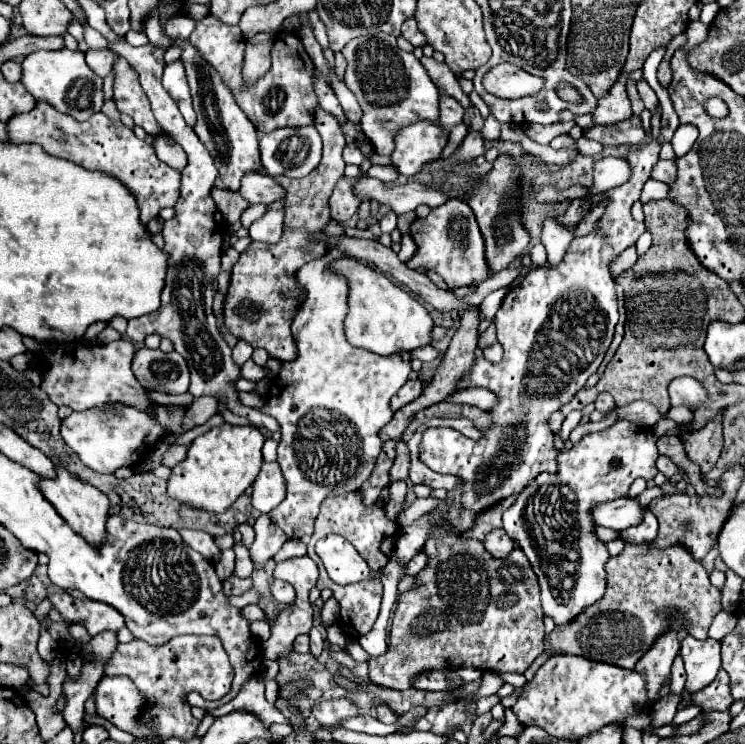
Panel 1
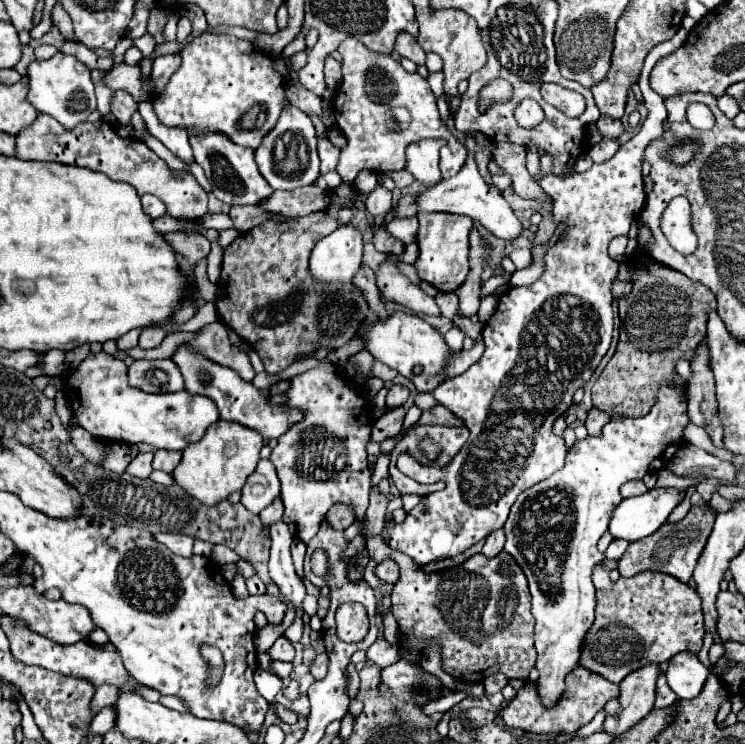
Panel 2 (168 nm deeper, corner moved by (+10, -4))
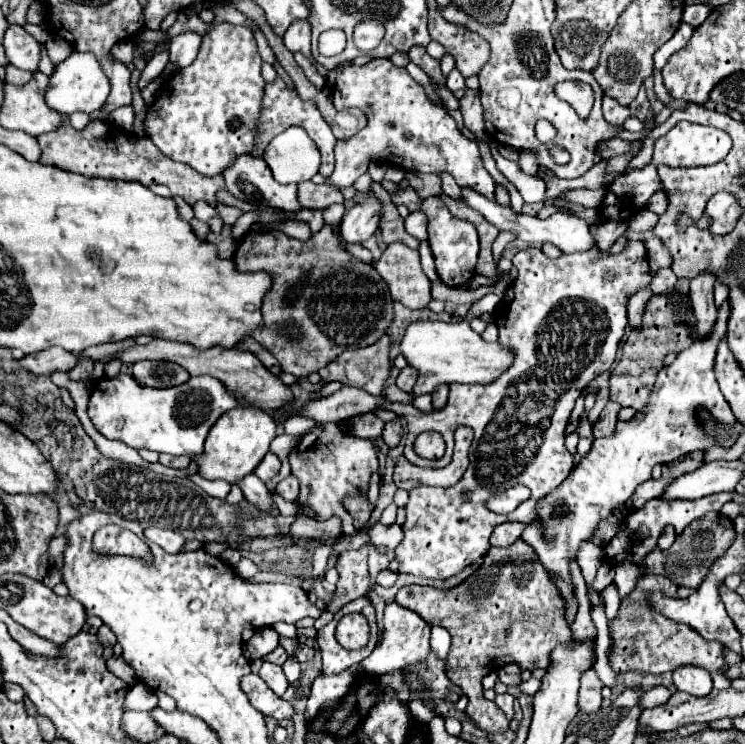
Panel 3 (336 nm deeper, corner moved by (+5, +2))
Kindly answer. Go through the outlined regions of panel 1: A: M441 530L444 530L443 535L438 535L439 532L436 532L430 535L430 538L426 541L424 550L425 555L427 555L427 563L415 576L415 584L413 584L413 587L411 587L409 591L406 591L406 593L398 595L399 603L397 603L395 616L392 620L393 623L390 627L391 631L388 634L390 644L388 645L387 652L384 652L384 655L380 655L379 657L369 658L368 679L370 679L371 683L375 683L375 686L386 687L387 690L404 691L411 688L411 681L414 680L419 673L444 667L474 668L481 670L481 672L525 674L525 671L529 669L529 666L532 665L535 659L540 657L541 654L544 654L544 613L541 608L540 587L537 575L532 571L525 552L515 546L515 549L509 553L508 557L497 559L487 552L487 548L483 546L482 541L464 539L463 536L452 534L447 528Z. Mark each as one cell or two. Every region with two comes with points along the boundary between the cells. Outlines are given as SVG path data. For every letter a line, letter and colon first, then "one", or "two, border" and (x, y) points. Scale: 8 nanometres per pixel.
A: one

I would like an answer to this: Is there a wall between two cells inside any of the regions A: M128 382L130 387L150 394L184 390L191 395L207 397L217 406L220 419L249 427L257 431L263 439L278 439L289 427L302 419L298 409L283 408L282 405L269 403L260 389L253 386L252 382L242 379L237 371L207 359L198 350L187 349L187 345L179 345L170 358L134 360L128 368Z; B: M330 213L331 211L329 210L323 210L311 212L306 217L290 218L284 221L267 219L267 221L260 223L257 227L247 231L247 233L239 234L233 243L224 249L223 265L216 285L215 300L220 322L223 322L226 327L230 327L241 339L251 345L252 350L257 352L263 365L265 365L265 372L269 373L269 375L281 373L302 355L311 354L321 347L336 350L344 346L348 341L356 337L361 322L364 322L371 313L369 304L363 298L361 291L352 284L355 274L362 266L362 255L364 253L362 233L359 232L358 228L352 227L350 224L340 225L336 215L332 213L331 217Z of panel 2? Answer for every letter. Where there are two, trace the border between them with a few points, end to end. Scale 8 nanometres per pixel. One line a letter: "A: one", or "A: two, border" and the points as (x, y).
A: two, border (170, 357), (180, 370), (184, 389)
B: two, border (340, 225), (314, 245), (307, 267), (311, 276), (321, 283), (351, 283)

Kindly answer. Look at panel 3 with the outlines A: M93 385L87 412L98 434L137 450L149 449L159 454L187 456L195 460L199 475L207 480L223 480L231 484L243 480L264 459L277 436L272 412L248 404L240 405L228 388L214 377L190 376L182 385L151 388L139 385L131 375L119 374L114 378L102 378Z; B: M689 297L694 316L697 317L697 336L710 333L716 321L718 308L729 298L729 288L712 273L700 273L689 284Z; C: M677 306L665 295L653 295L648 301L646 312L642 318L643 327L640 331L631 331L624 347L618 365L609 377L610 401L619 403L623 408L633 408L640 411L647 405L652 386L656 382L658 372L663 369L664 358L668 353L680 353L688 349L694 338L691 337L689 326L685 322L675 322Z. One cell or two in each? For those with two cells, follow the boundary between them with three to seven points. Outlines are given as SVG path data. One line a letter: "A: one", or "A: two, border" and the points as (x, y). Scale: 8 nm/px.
A: two, border (238, 404), (226, 410), (211, 425), (203, 443), (203, 452), (194, 459)
B: two, border (717, 280), (713, 284), (714, 304), (717, 308)
C: one

